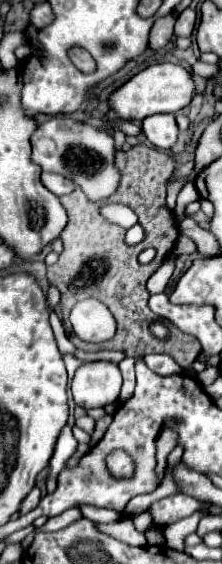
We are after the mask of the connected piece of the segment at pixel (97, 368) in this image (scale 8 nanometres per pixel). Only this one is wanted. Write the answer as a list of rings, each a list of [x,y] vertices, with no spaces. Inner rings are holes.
[[[113,362],[81,364],[71,380],[71,392],[77,406],[103,408],[117,402],[121,390],[121,370]]]

